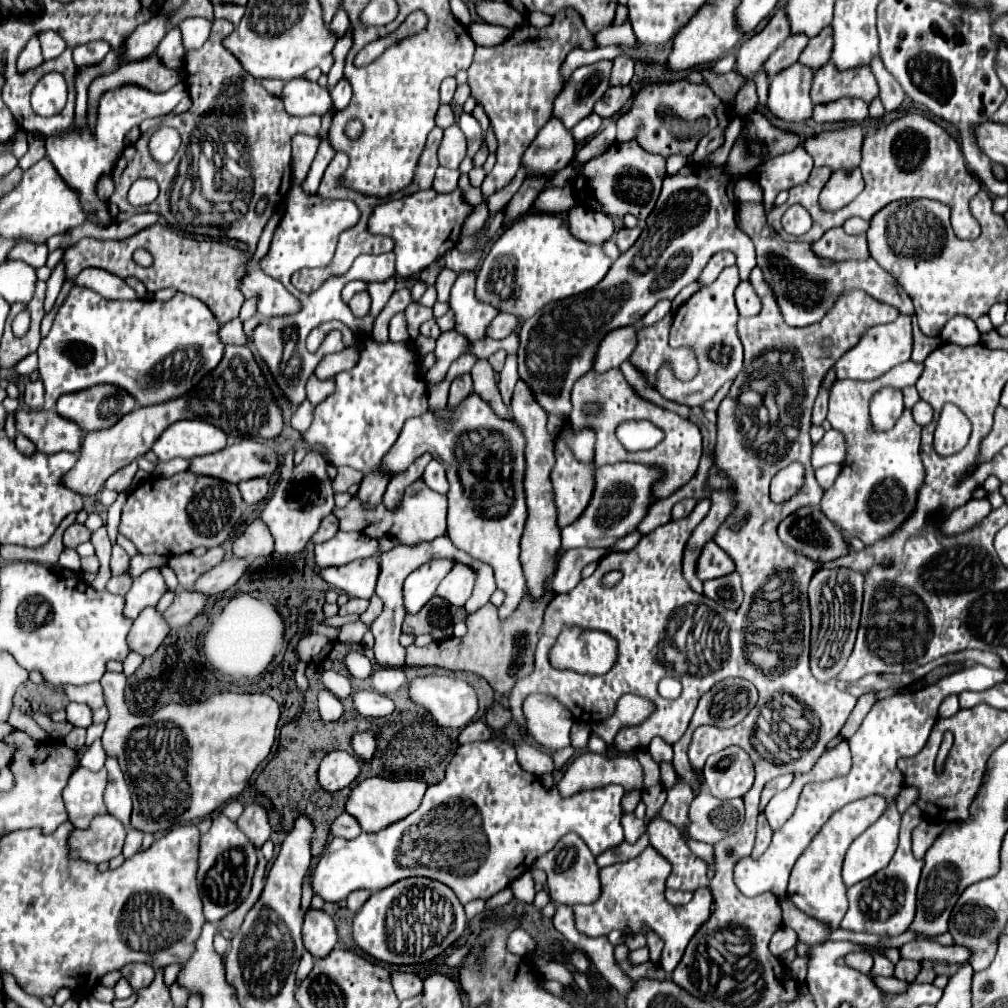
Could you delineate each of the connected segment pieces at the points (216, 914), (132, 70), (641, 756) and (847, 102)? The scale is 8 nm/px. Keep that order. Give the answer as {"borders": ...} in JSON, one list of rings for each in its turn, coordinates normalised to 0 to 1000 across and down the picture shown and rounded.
{"borders":[[[[222,808],[210,813],[210,821],[198,831],[196,845],[196,883],[202,897],[202,911],[210,917],[232,905],[248,887],[250,867],[256,855],[256,845],[248,839],[248,833],[236,823],[236,819]]],[[[155,56],[145,58],[145,62],[127,62],[125,65],[105,71],[97,75],[87,87],[87,121],[91,125],[95,123],[95,107],[97,107],[97,99],[101,97],[99,95],[101,91],[105,93],[107,89],[113,89],[125,83],[133,83],[149,91],[165,91],[177,83],[177,80],[180,80],[178,70],[163,67]]],[[[635,744],[633,748],[631,748],[631,752],[637,756],[637,760],[639,760],[639,768],[641,768],[641,772],[639,772],[639,776],[641,776],[641,782],[645,782],[645,780],[649,780],[649,778],[655,778],[655,762],[653,762],[653,758],[647,754],[647,750],[643,748],[643,744]]],[[[835,97],[835,101],[823,101],[823,105],[808,105],[806,119],[812,123],[857,121],[861,119],[861,105],[859,101],[851,101],[851,97]]]]}

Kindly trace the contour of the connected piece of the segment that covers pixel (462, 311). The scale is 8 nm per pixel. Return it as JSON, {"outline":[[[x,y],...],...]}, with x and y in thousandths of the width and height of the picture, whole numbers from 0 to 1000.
{"outline":[[[470,270],[456,272],[448,284],[448,296],[446,296],[451,313],[450,326],[467,338],[480,335],[482,323],[494,312],[494,308],[470,296],[470,282],[472,282]]]}

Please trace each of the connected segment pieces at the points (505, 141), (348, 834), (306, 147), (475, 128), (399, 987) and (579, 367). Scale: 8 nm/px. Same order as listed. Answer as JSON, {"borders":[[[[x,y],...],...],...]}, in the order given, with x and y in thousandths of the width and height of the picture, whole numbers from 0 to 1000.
{"borders":[[[[560,8],[550,14],[550,20],[540,28],[520,24],[512,28],[494,46],[474,46],[468,65],[464,67],[464,85],[472,103],[476,103],[486,117],[490,135],[494,139],[490,169],[480,177],[478,190],[486,194],[498,188],[510,177],[516,167],[522,145],[532,137],[534,129],[546,119],[546,103],[558,89],[556,65],[563,52],[569,48],[591,48],[589,34],[581,30],[575,14],[567,8]]],[[[343,806],[337,808],[337,810],[329,815],[329,819],[327,819],[327,829],[329,829],[329,831],[337,829],[337,831],[343,831],[343,833],[349,833],[349,831],[353,831],[357,825],[359,825],[359,823],[357,823],[355,815],[351,815],[351,812],[347,812],[347,808],[343,808]]],[[[298,133],[290,141],[290,175],[294,183],[300,183],[308,163],[312,159],[312,153],[315,149],[315,137],[300,137]]],[[[458,113],[456,119],[454,119],[454,125],[456,125],[456,129],[458,129],[460,135],[462,135],[462,141],[464,141],[464,155],[468,157],[468,155],[474,151],[476,143],[478,143],[476,123],[470,119],[468,113]]],[[[391,964],[389,978],[391,978],[393,988],[397,992],[405,992],[405,990],[411,990],[419,984],[419,970],[409,964]]],[[[734,135],[720,165],[690,167],[683,163],[671,173],[661,175],[651,200],[653,206],[643,214],[633,240],[609,260],[605,272],[601,272],[589,288],[540,304],[518,323],[514,345],[516,377],[524,381],[532,399],[544,411],[563,415],[567,407],[565,387],[575,373],[587,367],[591,347],[603,329],[627,323],[653,298],[669,298],[677,286],[692,278],[710,250],[726,248],[732,256],[734,277],[744,276],[750,264],[750,252],[744,236],[740,236],[728,220],[732,202],[730,196],[726,196],[726,175],[728,181],[732,181],[736,175],[742,175],[750,163],[752,157],[742,153],[738,135]]]]}

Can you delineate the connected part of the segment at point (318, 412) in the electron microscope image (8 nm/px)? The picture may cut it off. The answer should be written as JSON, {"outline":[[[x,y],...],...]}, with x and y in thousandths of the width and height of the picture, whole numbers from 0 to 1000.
{"outline":[[[321,319],[313,323],[306,331],[305,347],[313,350],[327,327],[339,329],[341,343],[359,341],[357,357],[349,367],[333,371],[333,387],[313,403],[310,423],[300,433],[306,442],[319,438],[325,444],[329,460],[367,468],[395,437],[401,419],[419,411],[419,407],[425,407],[423,379],[415,371],[415,353],[405,339],[377,341],[367,335],[357,339],[339,319]]]}

